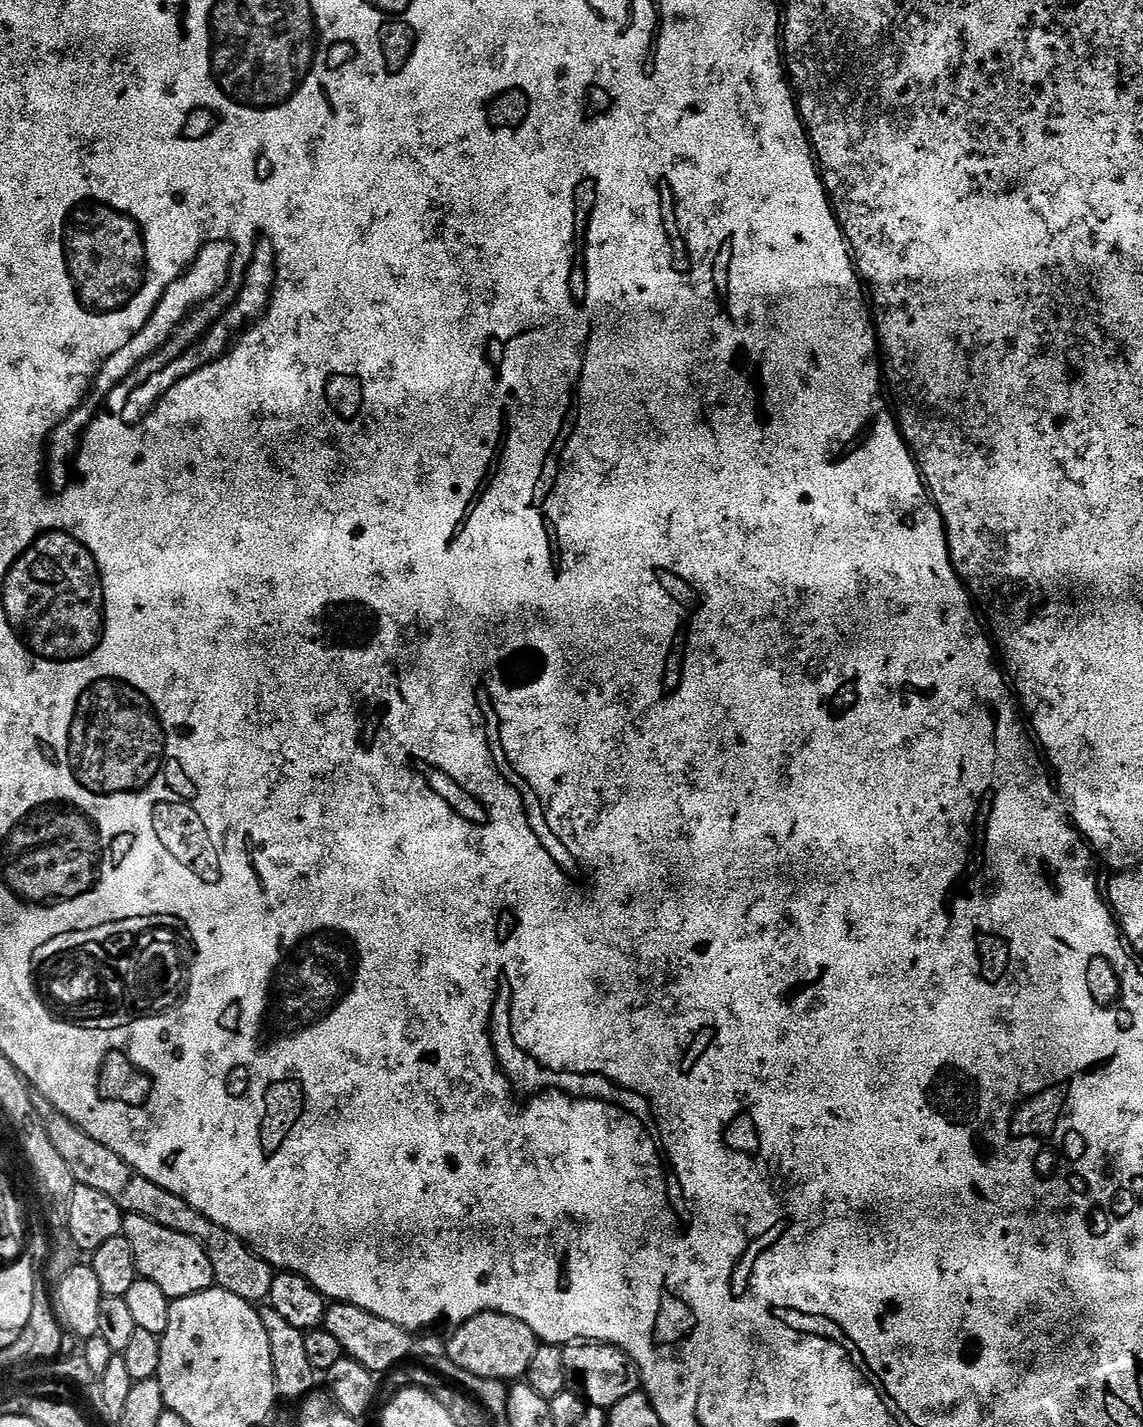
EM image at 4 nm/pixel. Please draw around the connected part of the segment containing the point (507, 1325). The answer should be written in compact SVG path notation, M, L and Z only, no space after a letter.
M497 1312L478 1314L455 1328L449 1336L452 1337L448 1340L446 1355L454 1366L462 1366L462 1370L470 1370L470 1374L478 1374L478 1378L505 1382L516 1382L527 1377L538 1343L534 1330L530 1330L526 1322L518 1322L518 1318Z

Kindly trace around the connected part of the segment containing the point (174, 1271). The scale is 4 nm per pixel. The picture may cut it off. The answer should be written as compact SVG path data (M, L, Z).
M130 1215L124 1217L122 1234L134 1250L137 1273L143 1279L154 1282L154 1286L159 1286L169 1300L205 1292L215 1285L216 1279L207 1248L186 1238L186 1234L178 1234L158 1222L150 1222L150 1218Z

